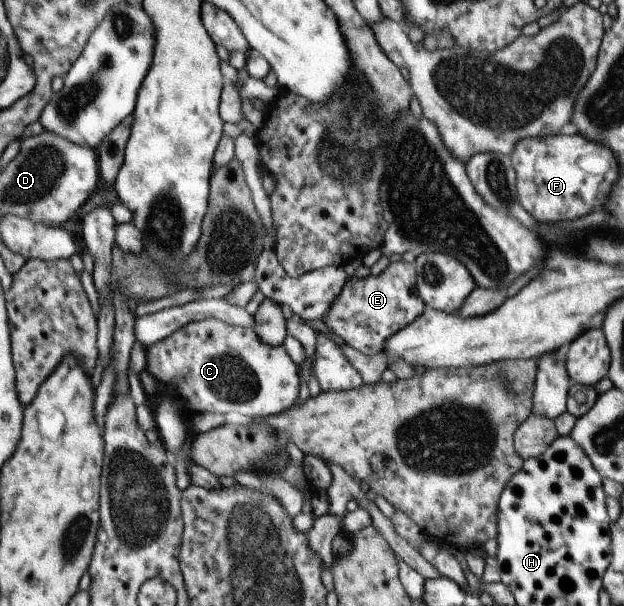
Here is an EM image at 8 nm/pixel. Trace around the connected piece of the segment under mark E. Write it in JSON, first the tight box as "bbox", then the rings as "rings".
{"bbox":[322,260,425,355],"rings":[[[401,260],[390,262],[379,275],[348,278],[343,290],[334,299],[332,309],[324,314],[322,320],[330,332],[336,333],[356,351],[364,355],[376,355],[383,351],[388,336],[412,323],[425,306],[417,290],[415,264]]]}

